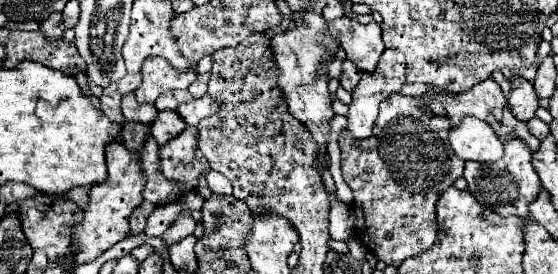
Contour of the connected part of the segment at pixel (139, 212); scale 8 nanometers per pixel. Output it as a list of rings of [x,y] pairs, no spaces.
[[[142,201],[142,205],[138,205],[132,211],[132,215],[130,215],[130,235],[140,235],[144,231],[146,219],[152,211],[154,211],[154,203],[150,203],[150,201]]]

